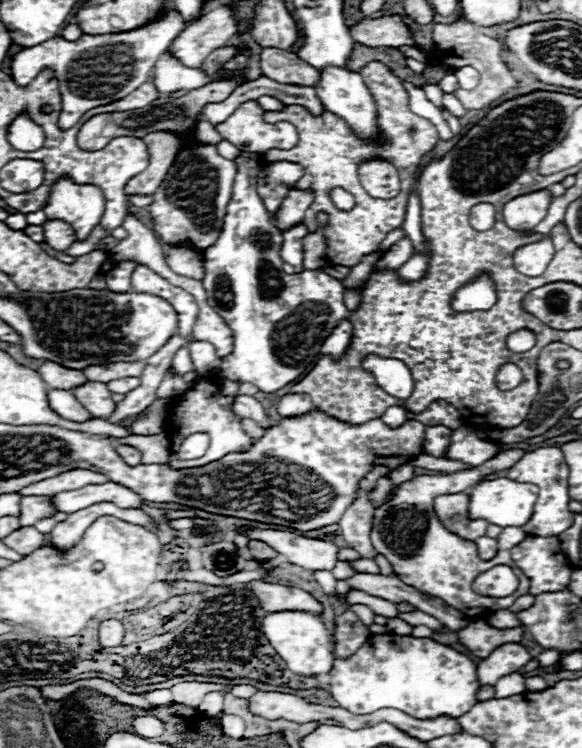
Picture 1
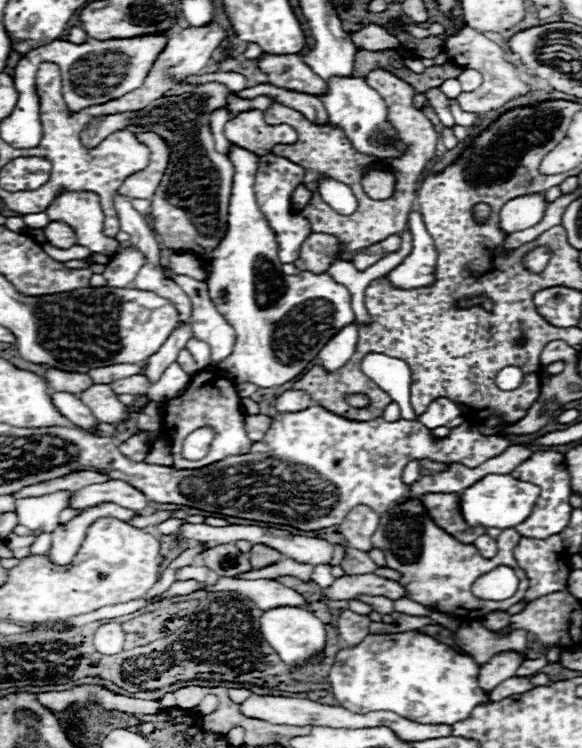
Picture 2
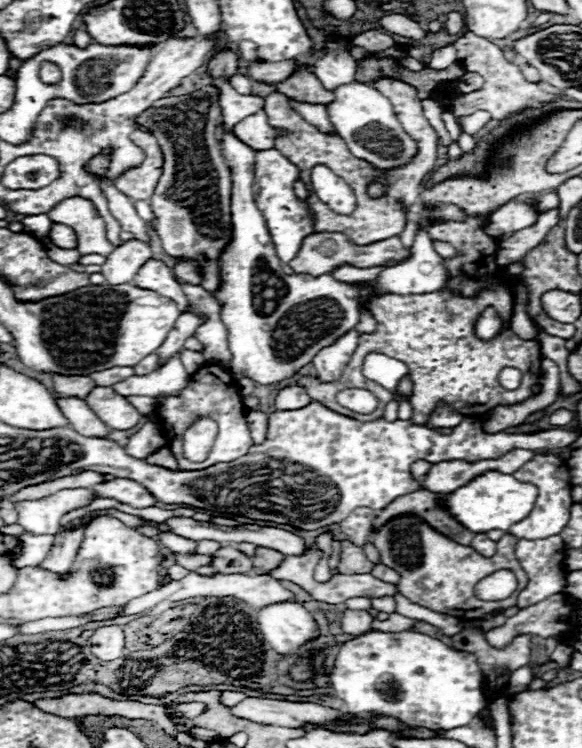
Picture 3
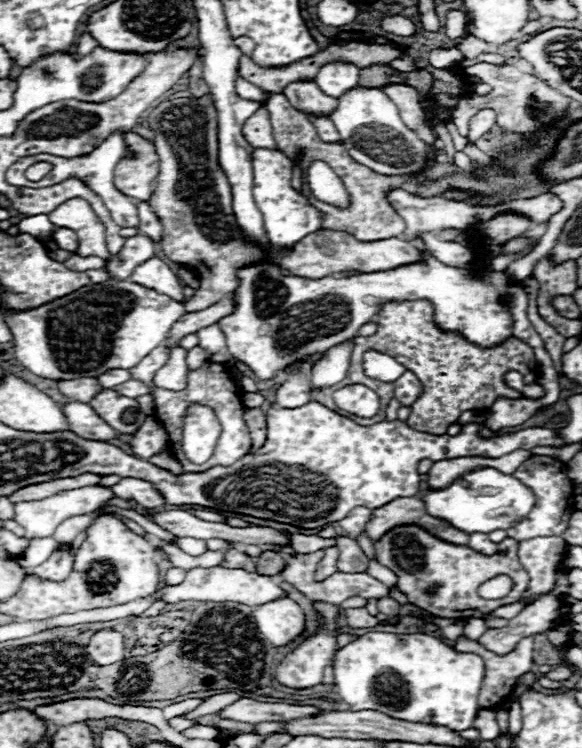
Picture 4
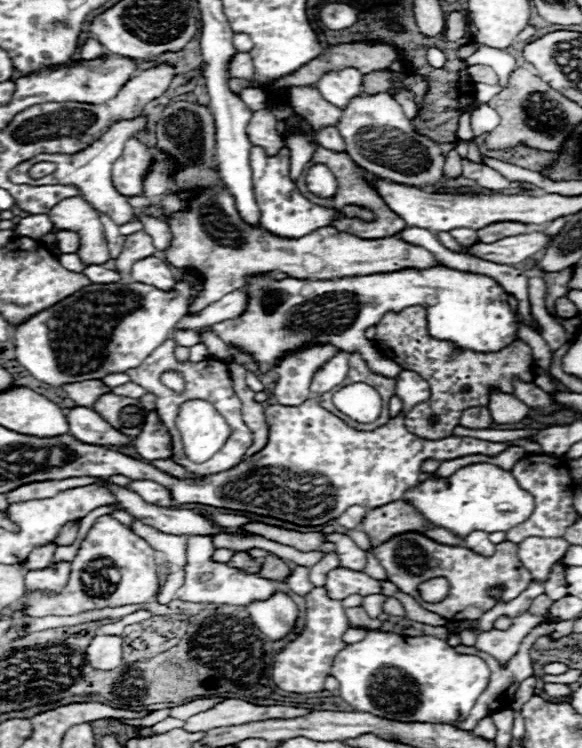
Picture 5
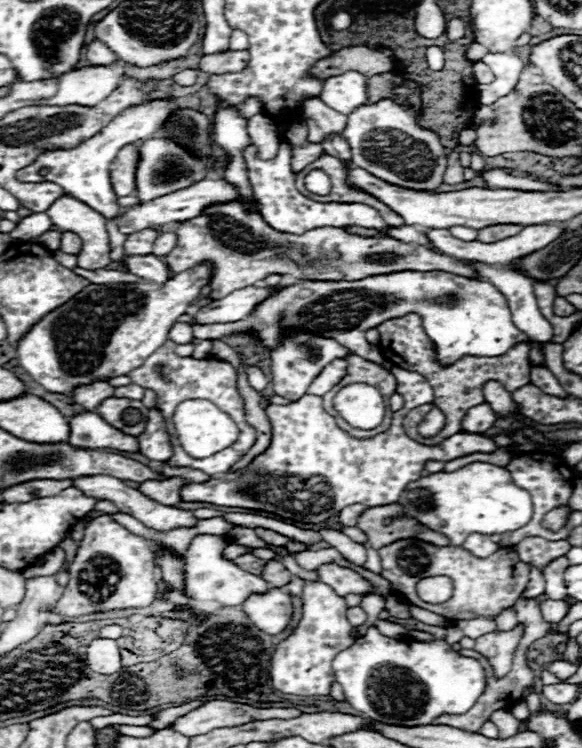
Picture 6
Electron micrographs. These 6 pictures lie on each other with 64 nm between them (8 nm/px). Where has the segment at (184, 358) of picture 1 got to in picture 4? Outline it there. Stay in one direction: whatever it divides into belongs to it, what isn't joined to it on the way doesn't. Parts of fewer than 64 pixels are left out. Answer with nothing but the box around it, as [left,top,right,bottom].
[186,346,206,370]

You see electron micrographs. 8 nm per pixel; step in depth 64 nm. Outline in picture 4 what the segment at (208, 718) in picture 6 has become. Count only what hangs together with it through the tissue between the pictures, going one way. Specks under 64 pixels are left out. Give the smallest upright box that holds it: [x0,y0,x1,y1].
[220,698,322,722]

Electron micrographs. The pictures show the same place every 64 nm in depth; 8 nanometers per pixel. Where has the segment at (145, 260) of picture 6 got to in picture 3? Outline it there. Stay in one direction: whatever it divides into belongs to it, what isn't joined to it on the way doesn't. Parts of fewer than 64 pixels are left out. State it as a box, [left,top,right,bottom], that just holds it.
[132,258,188,312]

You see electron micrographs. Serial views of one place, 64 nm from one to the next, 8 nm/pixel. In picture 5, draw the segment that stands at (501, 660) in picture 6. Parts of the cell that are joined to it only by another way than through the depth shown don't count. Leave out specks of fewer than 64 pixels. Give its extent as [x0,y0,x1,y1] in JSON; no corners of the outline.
[476,594,554,660]

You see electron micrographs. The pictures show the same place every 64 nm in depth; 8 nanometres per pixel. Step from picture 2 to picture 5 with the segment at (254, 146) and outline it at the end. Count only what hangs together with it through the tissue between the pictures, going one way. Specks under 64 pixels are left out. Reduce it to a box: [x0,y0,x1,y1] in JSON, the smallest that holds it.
[246,110,284,156]

